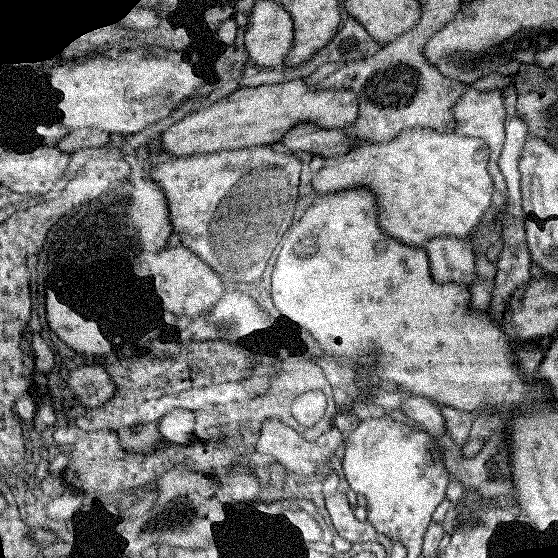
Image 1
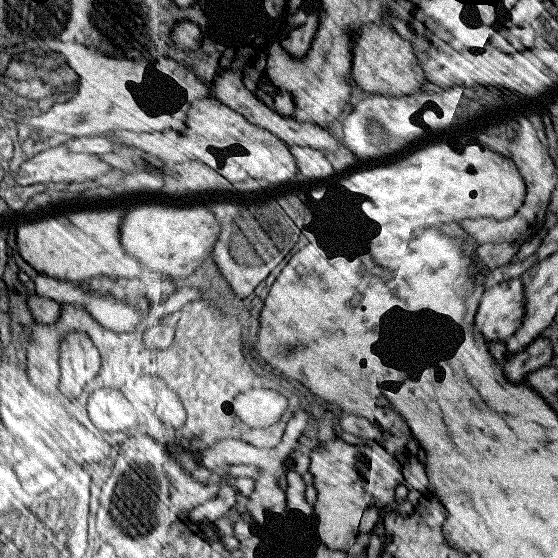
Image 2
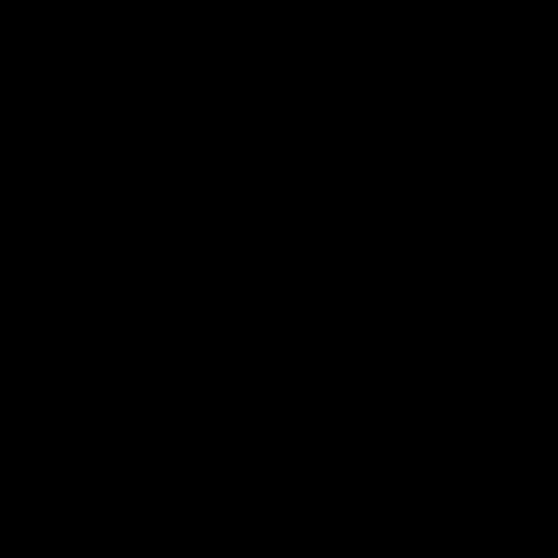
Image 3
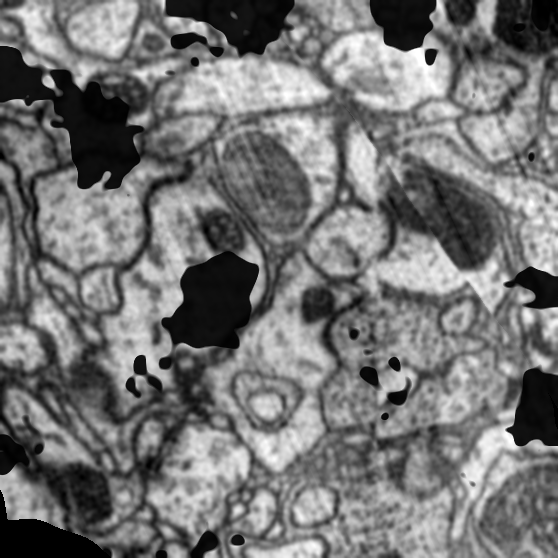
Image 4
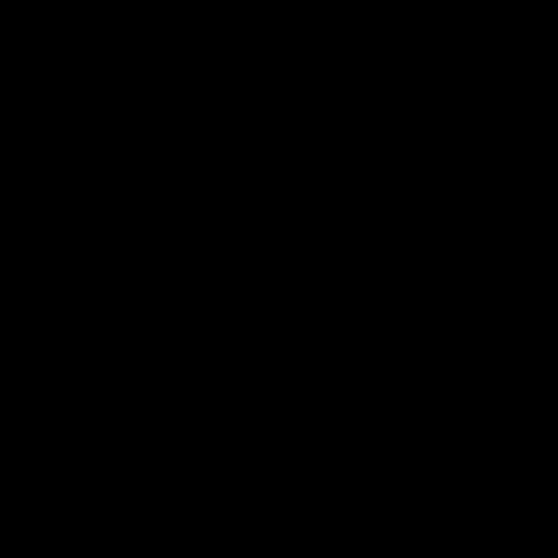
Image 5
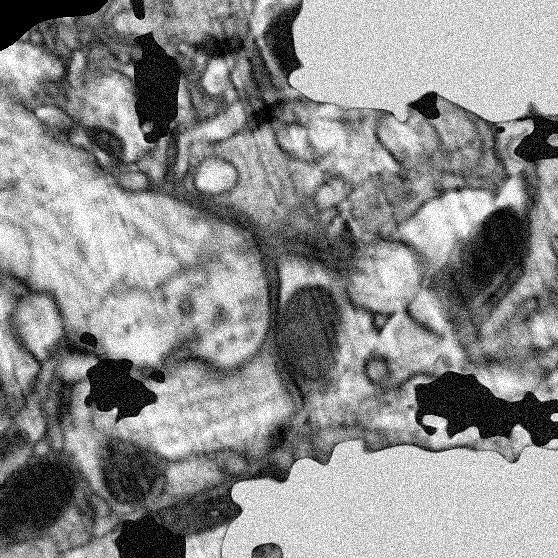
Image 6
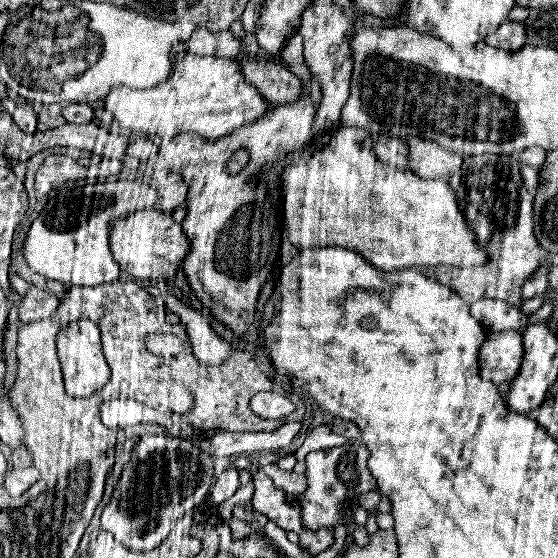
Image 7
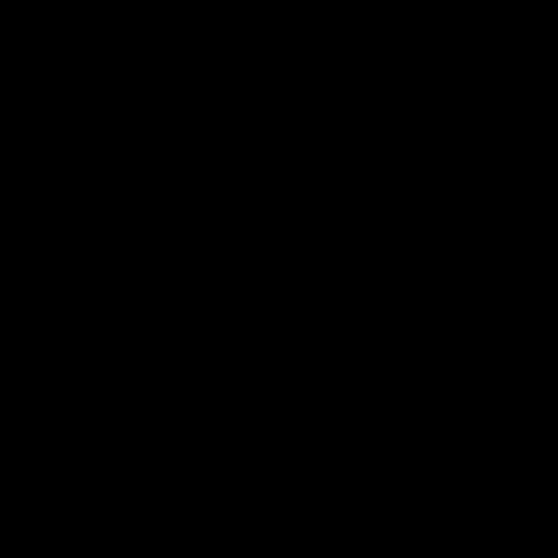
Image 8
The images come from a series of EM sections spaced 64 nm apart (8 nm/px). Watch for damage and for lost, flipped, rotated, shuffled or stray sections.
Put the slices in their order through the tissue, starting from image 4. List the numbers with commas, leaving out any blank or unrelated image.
4, 1, 2, 6, 7

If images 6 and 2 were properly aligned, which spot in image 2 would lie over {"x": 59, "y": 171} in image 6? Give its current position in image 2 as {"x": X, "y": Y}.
{"x": 423, "y": 418}

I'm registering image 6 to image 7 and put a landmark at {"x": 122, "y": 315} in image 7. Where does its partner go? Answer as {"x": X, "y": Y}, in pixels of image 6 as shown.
{"x": 384, "y": 194}

